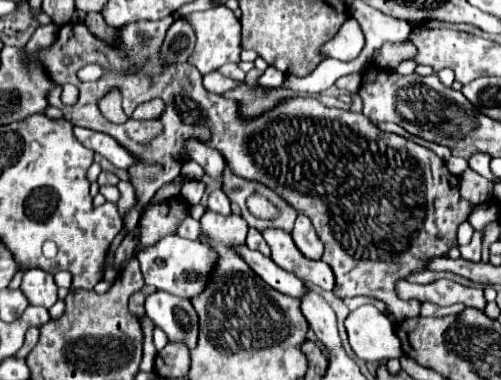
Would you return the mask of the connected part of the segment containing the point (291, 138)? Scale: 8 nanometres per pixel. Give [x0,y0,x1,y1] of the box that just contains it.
[25,16,475,324]

